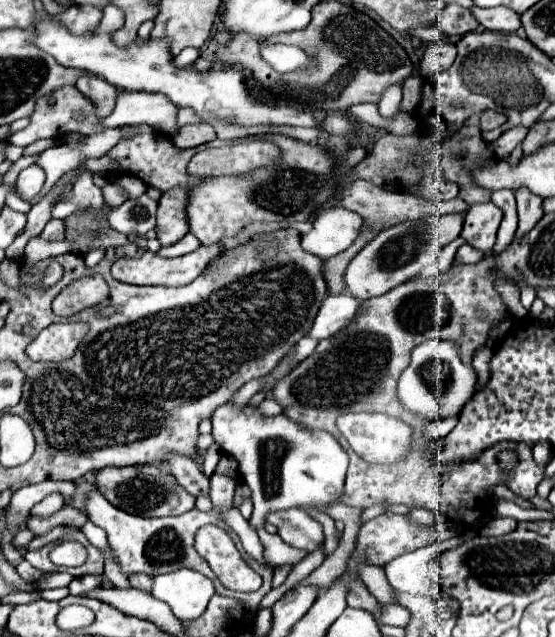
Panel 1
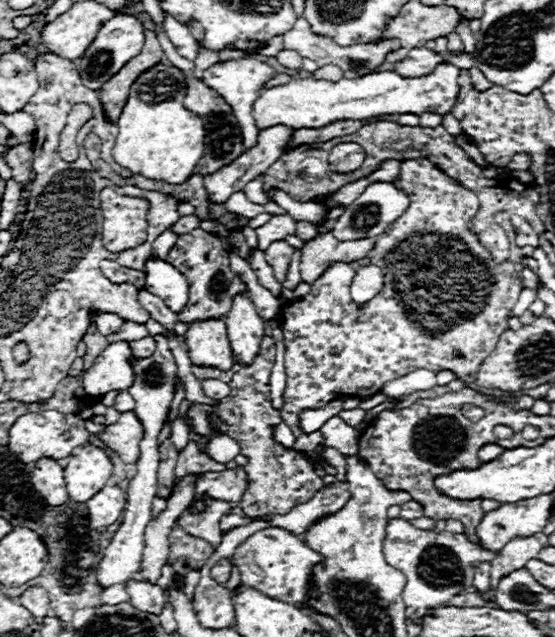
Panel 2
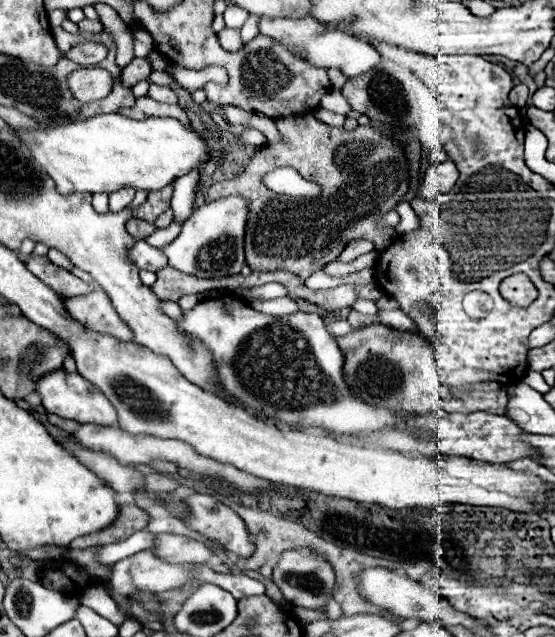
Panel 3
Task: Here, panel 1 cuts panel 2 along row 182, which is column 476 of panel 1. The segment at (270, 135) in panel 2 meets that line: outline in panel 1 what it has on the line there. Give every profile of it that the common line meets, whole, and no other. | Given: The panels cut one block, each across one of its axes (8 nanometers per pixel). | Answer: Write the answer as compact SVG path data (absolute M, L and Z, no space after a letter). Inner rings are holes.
M472 204L464 216L464 228L462 228L462 238L466 238L468 244L484 250L490 254L494 242L496 242L496 232L502 222L504 212L492 204Z

